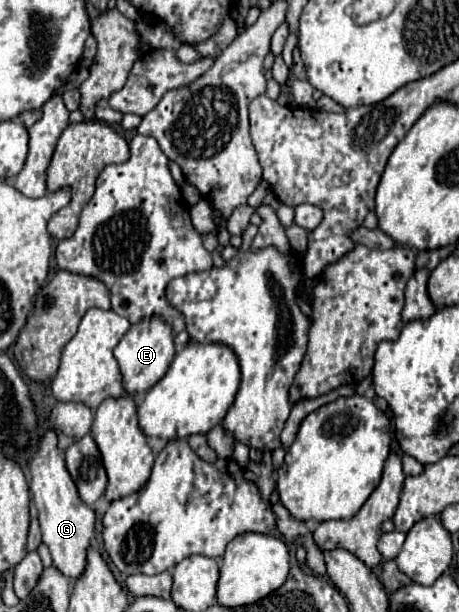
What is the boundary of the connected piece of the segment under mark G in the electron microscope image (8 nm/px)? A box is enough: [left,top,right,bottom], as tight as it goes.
[30,429,94,579]

